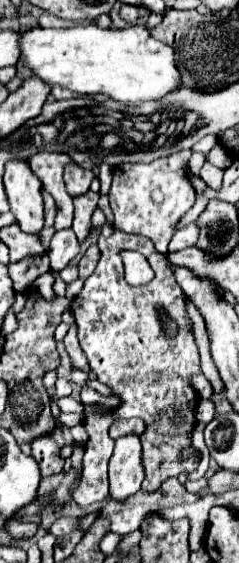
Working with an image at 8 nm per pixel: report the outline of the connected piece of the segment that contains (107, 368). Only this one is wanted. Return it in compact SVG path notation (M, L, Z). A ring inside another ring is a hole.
M114 228L110 238L98 238L98 248L102 258L94 274L84 282L80 294L72 300L70 308L76 318L78 340L90 368L96 378L112 390L110 398L116 398L118 406L106 408L98 402L94 404L96 412L84 416L82 424L88 432L88 442L84 446L82 480L72 494L82 506L108 498L108 460L114 450L114 440L108 430L120 418L140 416L146 422L146 430L140 436L142 466L146 472L142 490L156 492L168 478L190 474L200 464L198 452L182 458L182 452L192 448L192 430L196 426L194 410L198 404L198 392L192 386L192 378L200 374L200 354L186 310L184 292L150 238L126 234ZM124 248L144 254L150 262L154 278L148 284L126 284L122 260L118 256ZM162 316L176 324L174 336L168 336L168 322Z

